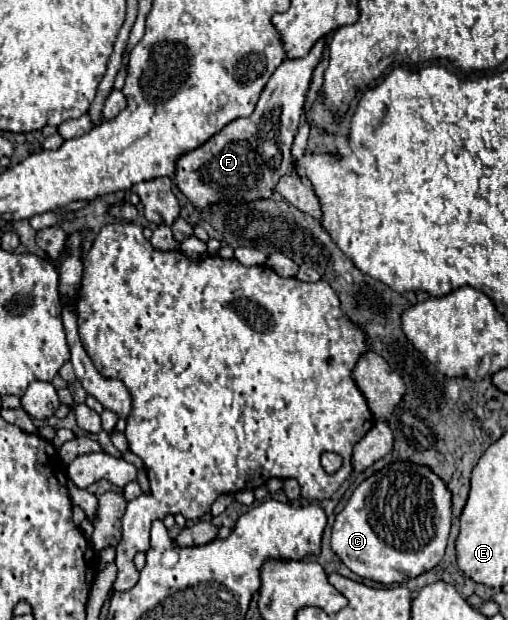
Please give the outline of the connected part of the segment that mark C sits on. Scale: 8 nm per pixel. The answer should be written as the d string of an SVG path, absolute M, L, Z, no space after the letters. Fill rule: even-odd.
M391 462L383 470L363 480L347 500L345 508L335 516L331 530L331 548L357 576L381 584L403 584L423 572L429 572L441 562L449 538L449 528L451 494L445 482L441 482L441 478L437 478L429 466L413 462Z

